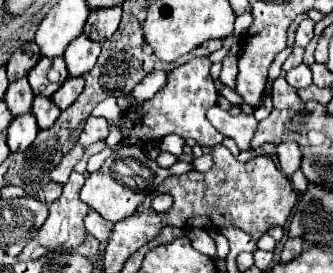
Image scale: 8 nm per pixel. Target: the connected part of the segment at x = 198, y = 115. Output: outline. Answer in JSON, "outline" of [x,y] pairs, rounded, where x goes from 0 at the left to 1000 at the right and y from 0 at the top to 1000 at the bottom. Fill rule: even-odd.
{"outline":[[[583,212],[565,234],[523,249],[505,271],[505,308],[462,344],[462,359],[432,366],[420,388],[390,381],[390,352],[354,366],[360,388],[360,440],[354,469],[366,484],[366,535],[408,535],[408,527],[474,527],[505,491],[535,491],[553,513],[583,505],[601,535],[649,535],[673,513],[673,498],[619,440],[619,403],[637,396],[655,366],[643,293],[631,286],[631,220],[625,212]],[[390,410],[408,447],[390,447]]]}

